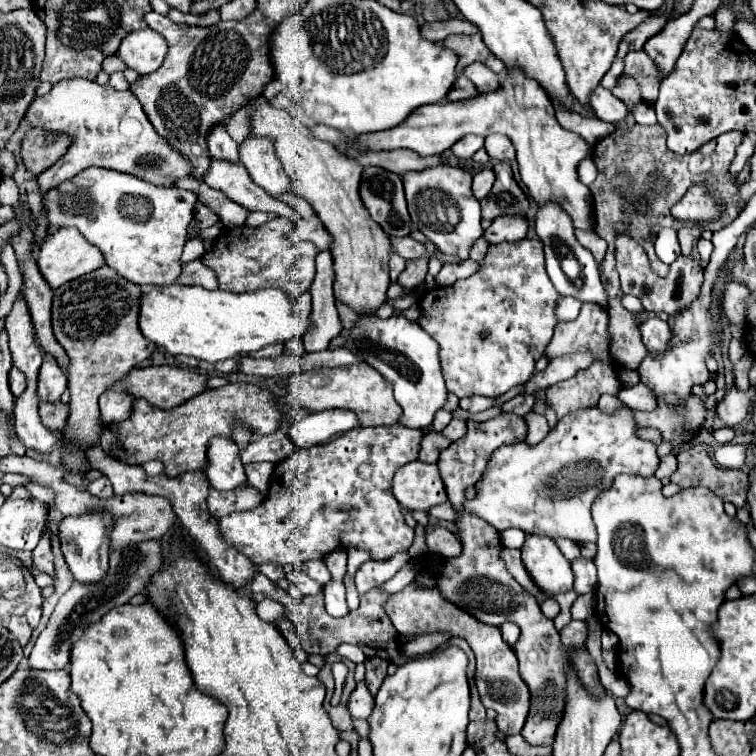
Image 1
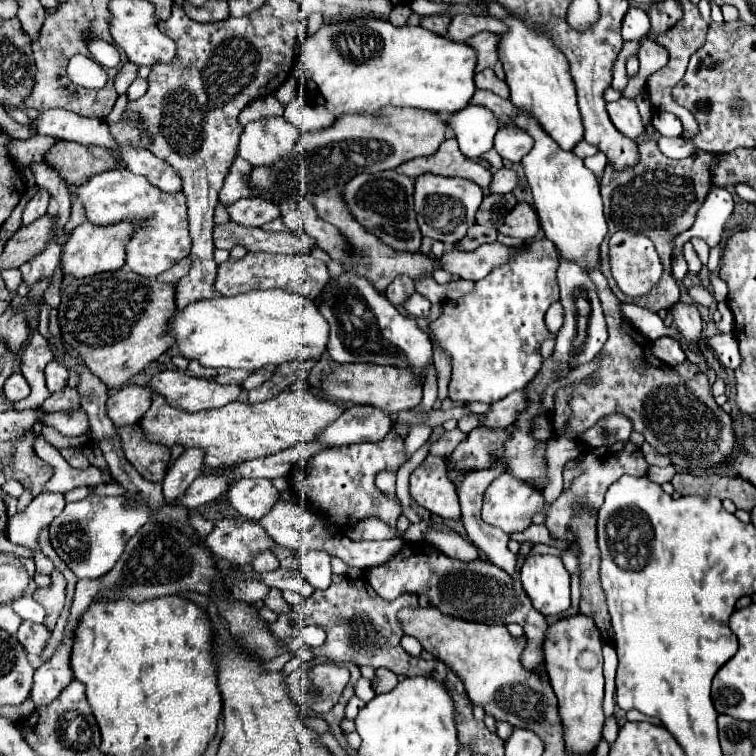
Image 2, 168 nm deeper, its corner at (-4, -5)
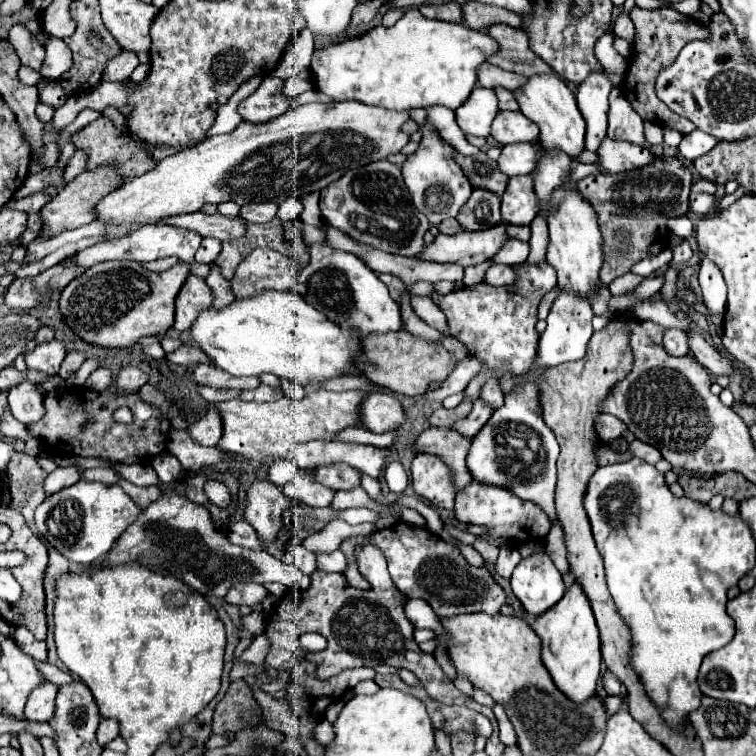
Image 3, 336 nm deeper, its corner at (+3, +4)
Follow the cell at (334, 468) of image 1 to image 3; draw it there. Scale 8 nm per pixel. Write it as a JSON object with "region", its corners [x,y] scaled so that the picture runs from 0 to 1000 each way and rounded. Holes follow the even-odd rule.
{"region":[[[440,612],[440,615],[419,620],[419,636],[440,649],[464,647],[475,642],[475,623],[456,612]]]}

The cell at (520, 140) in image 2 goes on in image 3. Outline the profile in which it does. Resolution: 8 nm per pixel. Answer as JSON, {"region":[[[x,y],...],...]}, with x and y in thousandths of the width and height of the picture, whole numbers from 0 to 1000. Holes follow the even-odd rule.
{"region":[[[660,147],[649,165],[649,179],[660,192],[710,187],[713,171],[692,149],[684,147]]]}

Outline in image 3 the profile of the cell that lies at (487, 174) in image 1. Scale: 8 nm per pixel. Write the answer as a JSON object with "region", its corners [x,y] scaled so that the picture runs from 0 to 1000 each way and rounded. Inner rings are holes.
{"region":[[[687,189],[665,194],[657,216],[671,234],[681,234],[681,231],[705,229],[708,218],[713,216],[713,208],[716,208],[713,189]]]}

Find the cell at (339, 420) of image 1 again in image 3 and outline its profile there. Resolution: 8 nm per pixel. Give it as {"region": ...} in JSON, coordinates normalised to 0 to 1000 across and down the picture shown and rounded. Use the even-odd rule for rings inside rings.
{"region":[[[491,520],[478,536],[478,562],[493,573],[528,567],[536,557],[536,541],[517,520]]]}

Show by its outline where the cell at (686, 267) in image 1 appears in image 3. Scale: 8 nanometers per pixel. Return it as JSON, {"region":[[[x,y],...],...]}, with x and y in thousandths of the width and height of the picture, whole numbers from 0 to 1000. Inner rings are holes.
{"region":[[[911,440],[911,459],[914,459],[914,467],[919,470],[919,475],[930,485],[935,485],[946,499],[951,499],[951,496],[967,499],[972,493],[967,478],[962,472],[956,472],[943,456],[938,456],[925,440]]]}

